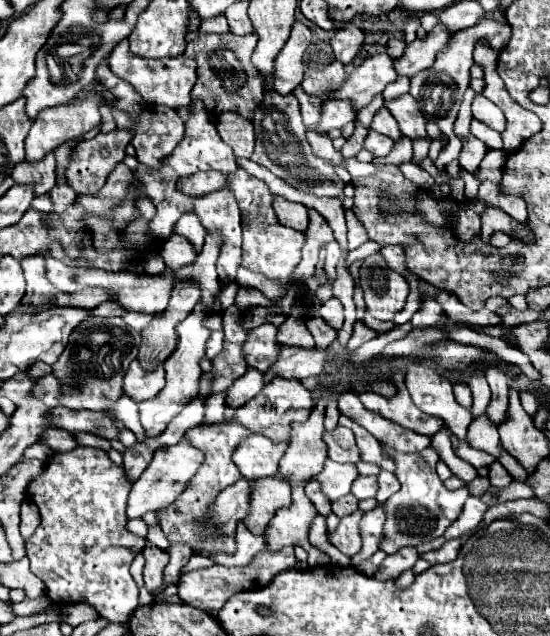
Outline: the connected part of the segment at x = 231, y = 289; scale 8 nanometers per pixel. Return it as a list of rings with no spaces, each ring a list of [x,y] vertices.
[[[236,282],[226,284],[226,288],[220,292],[220,304],[222,304],[222,310],[226,310],[228,306],[232,306],[232,304],[234,304],[236,292],[238,292],[238,284],[236,284]]]

